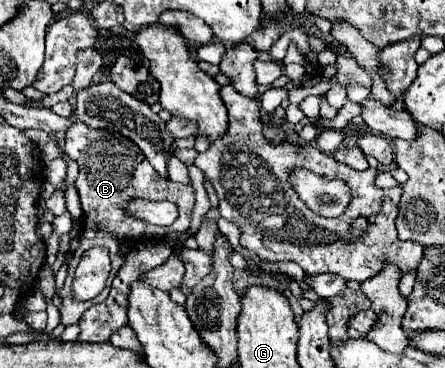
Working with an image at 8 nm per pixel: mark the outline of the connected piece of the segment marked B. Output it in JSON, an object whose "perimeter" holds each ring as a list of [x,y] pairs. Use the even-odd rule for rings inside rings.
{"perimeter":[[[74,122],[68,130],[66,130],[66,146],[64,146],[64,152],[78,162],[80,166],[80,174],[78,174],[78,180],[76,180],[76,186],[78,186],[78,194],[80,194],[80,202],[82,202],[82,210],[84,210],[84,216],[82,216],[82,222],[84,222],[84,228],[82,228],[82,244],[80,248],[74,252],[74,258],[70,262],[70,270],[68,270],[68,278],[64,282],[64,286],[56,292],[60,298],[62,298],[62,306],[60,306],[60,320],[64,326],[68,324],[78,324],[82,314],[90,308],[90,302],[76,302],[72,298],[72,292],[70,292],[70,282],[72,282],[72,274],[80,262],[80,256],[92,248],[92,246],[104,246],[108,248],[110,252],[110,260],[112,260],[112,272],[110,272],[110,280],[108,280],[108,286],[102,290],[102,294],[98,294],[92,302],[102,302],[108,298],[110,294],[110,282],[112,278],[116,276],[118,268],[124,264],[124,256],[120,254],[120,244],[124,240],[140,240],[142,236],[148,236],[148,238],[164,238],[168,232],[186,232],[190,230],[190,220],[192,220],[192,210],[194,210],[194,188],[192,186],[186,186],[186,184],[176,184],[172,180],[164,180],[158,176],[158,172],[150,166],[150,162],[146,160],[146,156],[142,154],[142,150],[128,138],[124,138],[122,134],[118,132],[112,132],[112,130],[94,130],[90,126],[86,126],[84,122]],[[134,198],[142,198],[142,200],[170,200],[174,202],[178,208],[180,208],[180,218],[170,226],[170,228],[160,228],[160,226],[152,226],[152,224],[146,224],[142,220],[138,220],[136,216],[132,216],[128,210],[126,210],[126,204]]]}

